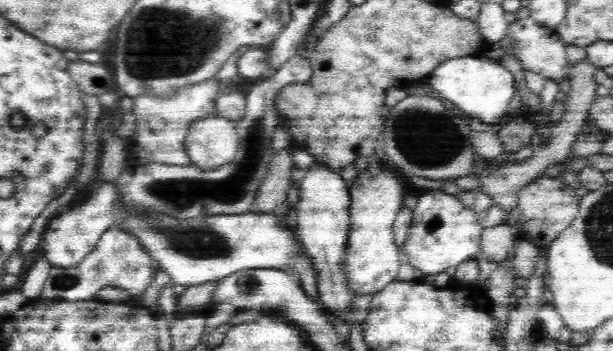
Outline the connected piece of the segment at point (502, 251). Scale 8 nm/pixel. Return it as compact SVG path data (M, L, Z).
M505 223L483 228L481 250L486 262L506 263L508 252L517 245L518 230Z

